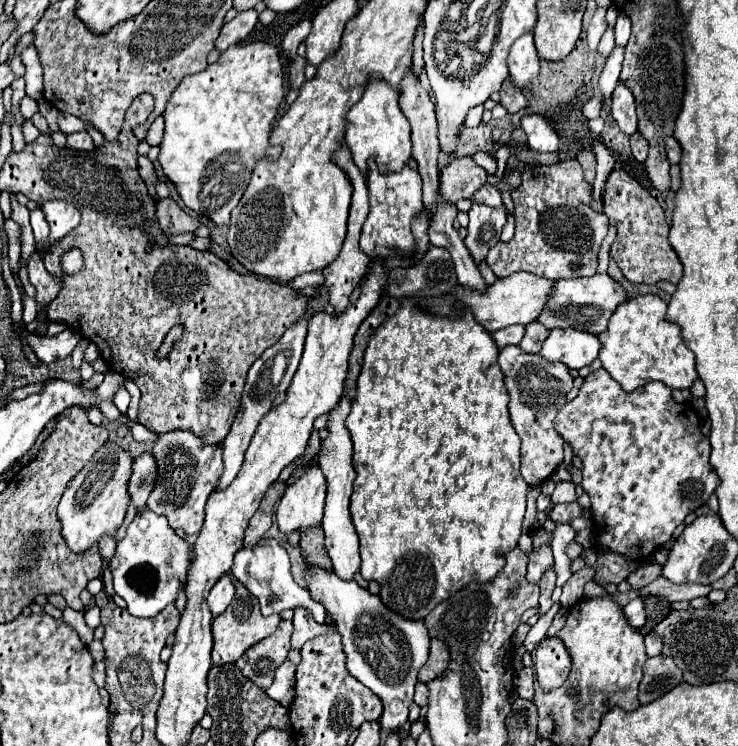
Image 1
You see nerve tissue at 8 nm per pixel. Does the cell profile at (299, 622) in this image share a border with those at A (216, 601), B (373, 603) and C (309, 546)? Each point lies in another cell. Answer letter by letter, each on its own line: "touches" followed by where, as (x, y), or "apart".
A: apart
B: touches (335, 624)
C: apart

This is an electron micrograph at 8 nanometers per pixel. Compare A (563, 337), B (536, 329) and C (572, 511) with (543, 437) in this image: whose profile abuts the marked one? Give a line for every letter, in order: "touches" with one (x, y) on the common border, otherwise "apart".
A: touches (553, 362)
B: touches (526, 351)
C: apart

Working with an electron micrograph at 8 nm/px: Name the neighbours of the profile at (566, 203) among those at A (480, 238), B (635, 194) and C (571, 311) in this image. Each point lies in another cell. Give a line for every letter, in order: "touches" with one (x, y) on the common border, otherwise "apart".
A: touches (490, 249)
B: touches (607, 216)
C: touches (575, 277)

